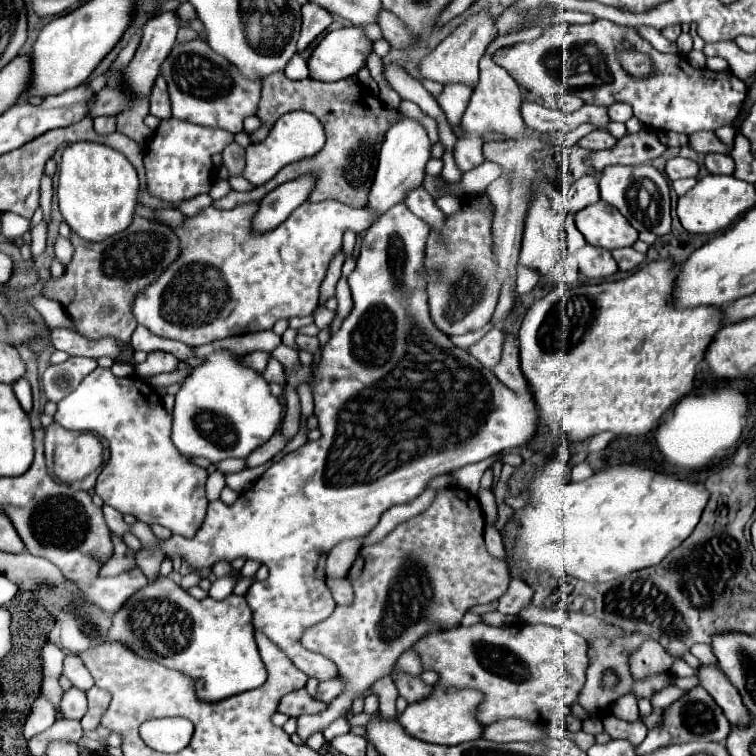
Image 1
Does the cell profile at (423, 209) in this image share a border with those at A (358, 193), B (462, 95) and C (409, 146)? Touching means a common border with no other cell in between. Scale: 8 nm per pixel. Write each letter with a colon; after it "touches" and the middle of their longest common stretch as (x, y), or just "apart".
A: apart
B: apart
C: touches (409, 190)

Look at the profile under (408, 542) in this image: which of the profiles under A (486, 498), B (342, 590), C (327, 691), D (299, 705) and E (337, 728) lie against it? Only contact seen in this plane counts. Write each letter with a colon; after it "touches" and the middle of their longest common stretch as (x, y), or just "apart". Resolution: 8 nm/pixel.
A: touches (480, 509)
B: touches (353, 594)
C: touches (342, 689)
D: touches (313, 713)
E: touches (334, 720)

